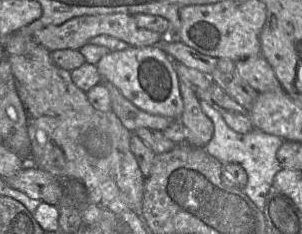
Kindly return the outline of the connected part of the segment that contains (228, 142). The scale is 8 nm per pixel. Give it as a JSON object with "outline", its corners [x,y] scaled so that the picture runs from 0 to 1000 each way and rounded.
{"outline":[[[662,427],[662,453],[675,487],[699,509],[709,534],[705,585],[679,624],[679,645],[725,684],[738,705],[785,697],[808,718],[821,748],[821,774],[805,816],[871,902],[881,838],[904,791],[907,756],[934,718],[914,658],[940,598],[924,581],[897,577],[851,551],[834,551],[821,568],[788,568],[765,551],[735,491],[685,436]]]}

